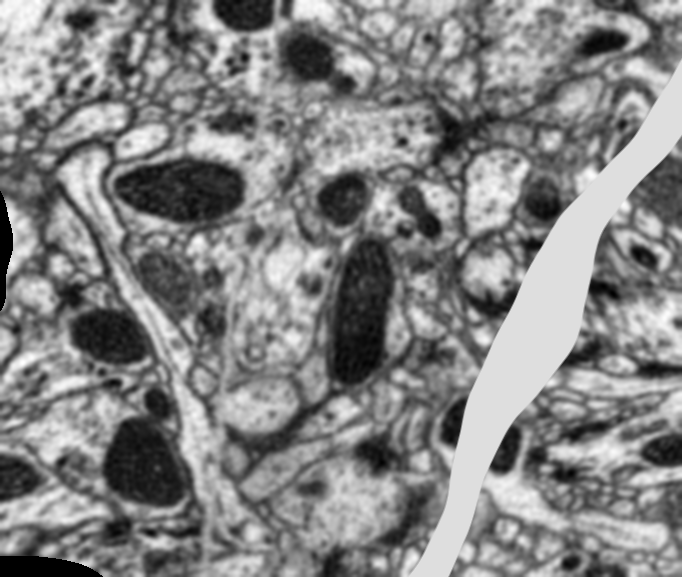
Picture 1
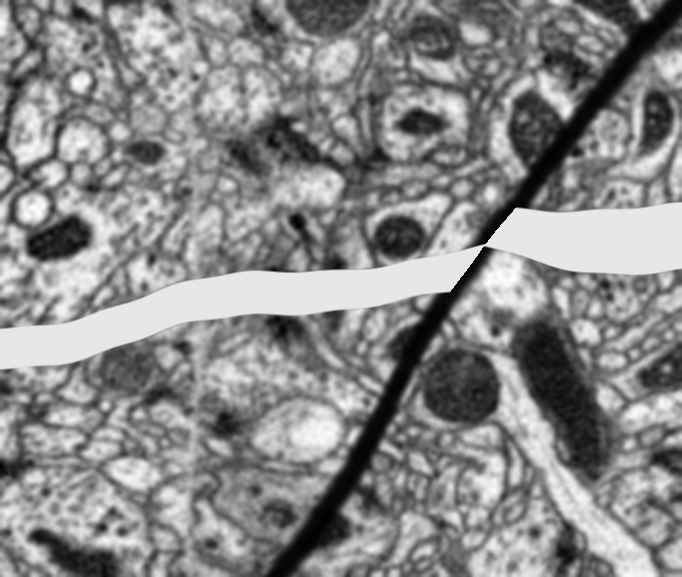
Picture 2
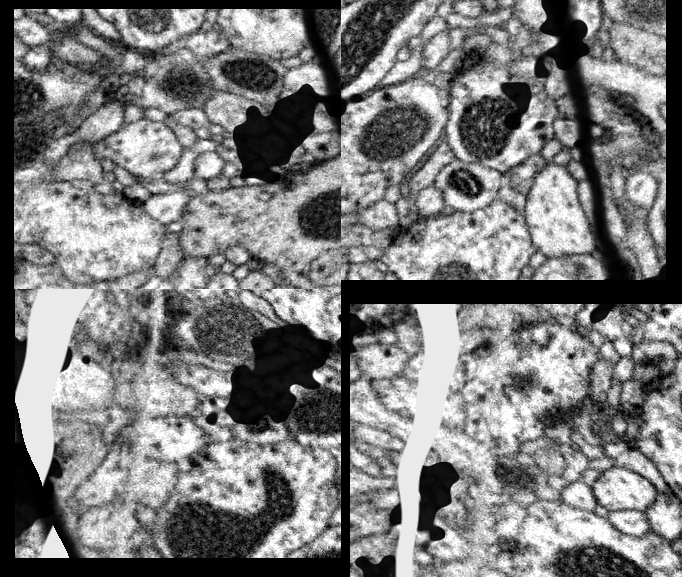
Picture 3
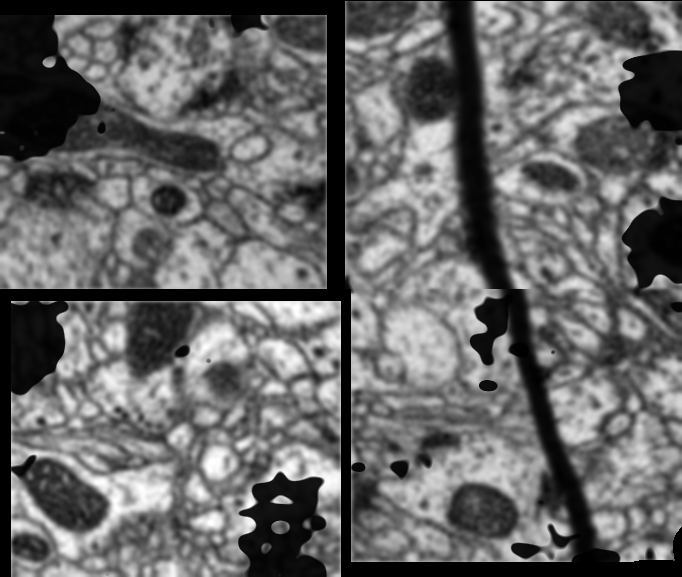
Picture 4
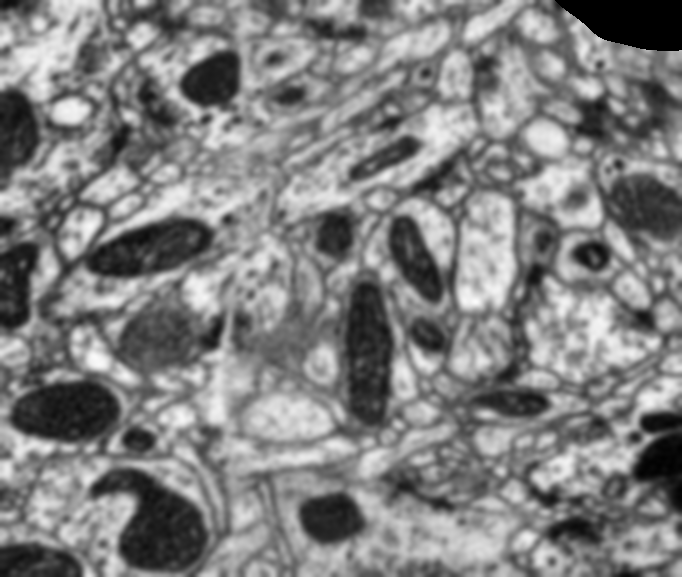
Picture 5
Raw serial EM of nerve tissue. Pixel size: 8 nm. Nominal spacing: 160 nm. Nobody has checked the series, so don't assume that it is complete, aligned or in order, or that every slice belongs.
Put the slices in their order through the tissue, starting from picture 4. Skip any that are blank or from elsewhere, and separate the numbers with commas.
4, 2, 3, 5, 1

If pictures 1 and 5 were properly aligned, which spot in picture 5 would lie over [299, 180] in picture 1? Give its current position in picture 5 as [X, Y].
[291, 215]

